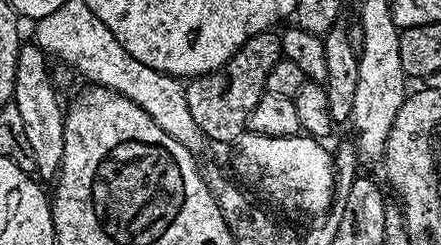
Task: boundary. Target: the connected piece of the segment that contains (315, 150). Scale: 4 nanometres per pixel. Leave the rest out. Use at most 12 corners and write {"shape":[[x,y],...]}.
{"shape":[[301,133],[232,143],[232,174],[275,211],[318,218],[360,176]]}

